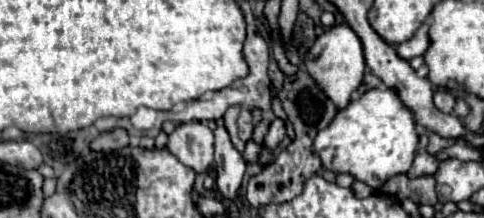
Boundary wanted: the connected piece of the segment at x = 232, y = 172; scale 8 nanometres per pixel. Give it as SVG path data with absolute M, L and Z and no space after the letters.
M225 127L215 129L215 183L225 201L237 197L237 191L243 183L245 167L241 153L231 145Z

